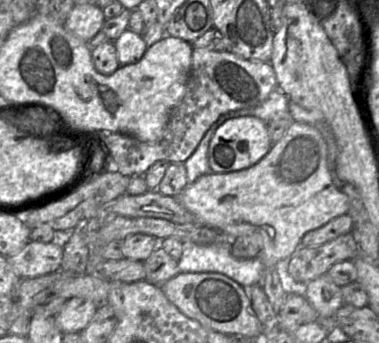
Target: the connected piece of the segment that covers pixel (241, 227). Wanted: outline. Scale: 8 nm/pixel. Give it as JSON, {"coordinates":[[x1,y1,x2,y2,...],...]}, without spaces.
{"coordinates":[[296,121,289,125,282,139,273,143,269,152,255,165,229,173,210,172,202,175,189,183,176,198,194,215,198,224,214,228,231,238,241,235,258,236,260,251,257,257,264,266,264,275,259,284,276,313,279,313,287,297,281,286,278,264,288,261,301,246,301,239,307,232,347,214,349,210,347,195,335,186,328,169,324,138,316,128]]}

